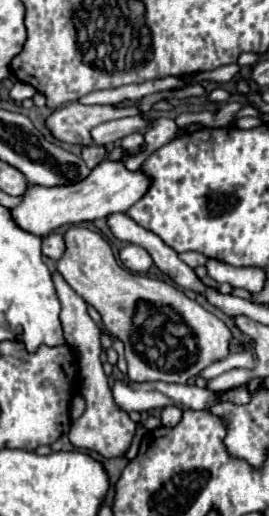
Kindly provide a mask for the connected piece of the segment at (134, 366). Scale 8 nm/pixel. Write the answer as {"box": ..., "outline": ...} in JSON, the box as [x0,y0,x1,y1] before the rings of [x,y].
{"box":[56,227,232,383],"outline":[[[70,227],[64,233],[64,243],[66,251],[56,267],[66,283],[102,315],[110,335],[126,345],[130,381],[186,383],[200,369],[228,355],[232,337],[228,327],[180,289],[160,279],[128,273],[116,263],[110,245],[86,227]]]}

